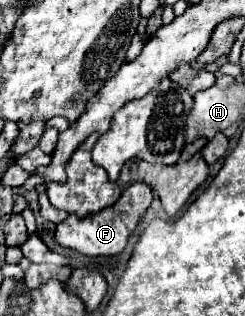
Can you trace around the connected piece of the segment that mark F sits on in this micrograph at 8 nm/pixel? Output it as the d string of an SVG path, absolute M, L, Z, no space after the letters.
M132 183L122 191L122 197L116 205L110 205L102 209L100 213L94 213L86 219L78 219L76 215L68 215L66 221L58 223L56 227L56 243L60 247L74 249L88 257L114 257L120 255L128 243L128 237L134 233L140 217L146 213L146 209L152 203L152 189L146 183Z

